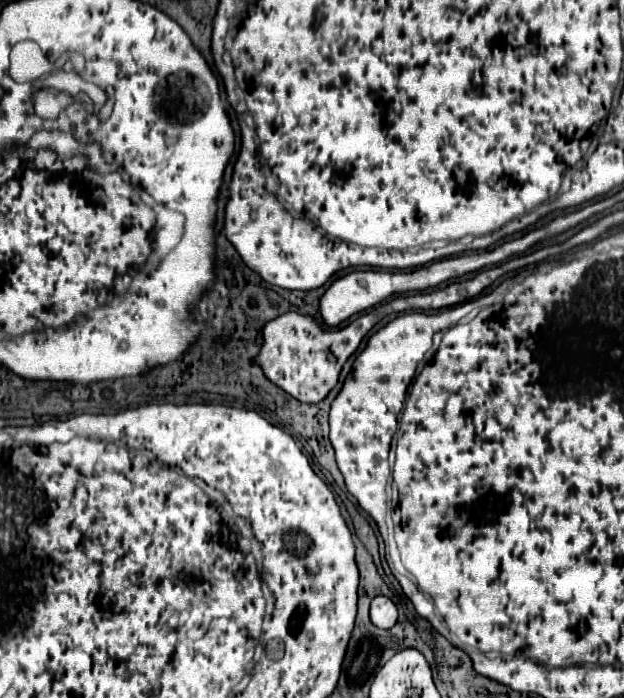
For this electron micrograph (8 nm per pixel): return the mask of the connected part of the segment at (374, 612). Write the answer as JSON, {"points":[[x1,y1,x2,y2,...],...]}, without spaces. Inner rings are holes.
{"points":[[377,596,371,602,371,622,381,630,391,630,395,626,395,622,397,622,395,604,385,596]]}

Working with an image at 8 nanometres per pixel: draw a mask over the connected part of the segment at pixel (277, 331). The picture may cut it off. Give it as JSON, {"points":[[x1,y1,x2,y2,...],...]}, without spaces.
{"points":[[285,312,263,326,263,344,257,354,257,364,275,386,299,402,321,402,337,384,343,364,359,348,371,326,371,314,351,320,339,328,327,328,313,316]]}

